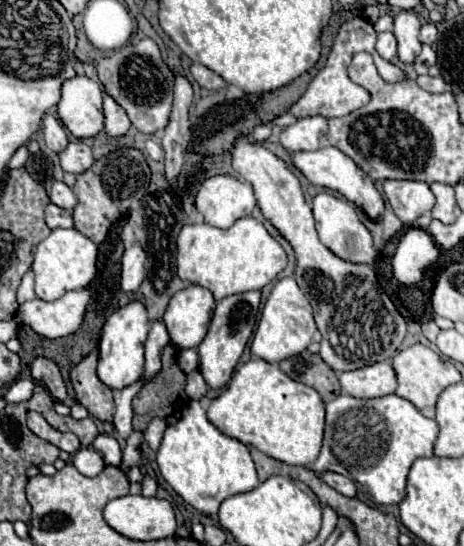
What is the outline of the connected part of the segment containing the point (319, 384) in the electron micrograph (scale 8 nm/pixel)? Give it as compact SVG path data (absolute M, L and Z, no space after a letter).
M304 350L302 354L298 354L294 358L282 360L278 366L292 380L314 388L322 396L324 402L334 400L340 394L338 374L318 354Z

